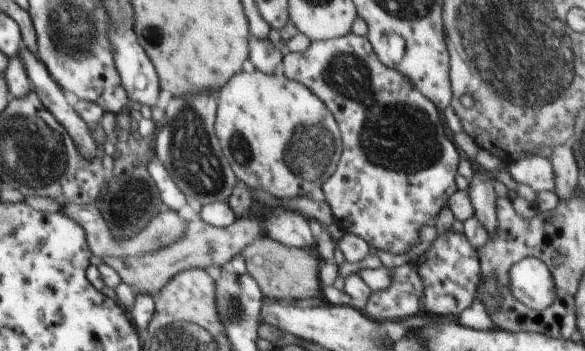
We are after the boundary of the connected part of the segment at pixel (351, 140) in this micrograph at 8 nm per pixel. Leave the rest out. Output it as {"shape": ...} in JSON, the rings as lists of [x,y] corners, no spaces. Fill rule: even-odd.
{"shape":[[[350,33],[340,39],[311,40],[305,53],[287,53],[279,72],[317,95],[339,127],[343,152],[335,173],[322,186],[335,223],[344,233],[361,237],[375,251],[407,253],[418,243],[423,225],[435,222],[451,195],[458,191],[455,176],[460,156],[445,133],[437,107],[413,86],[409,77],[385,67],[366,36]]]}

